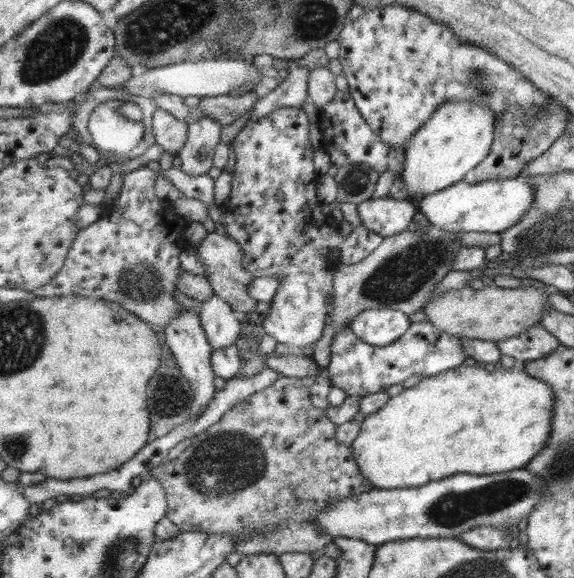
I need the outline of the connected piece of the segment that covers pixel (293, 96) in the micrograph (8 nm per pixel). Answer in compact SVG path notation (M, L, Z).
M292 65L289 68L288 76L254 106L249 120L263 119L283 107L301 108L310 97L309 82L310 71L305 67Z

